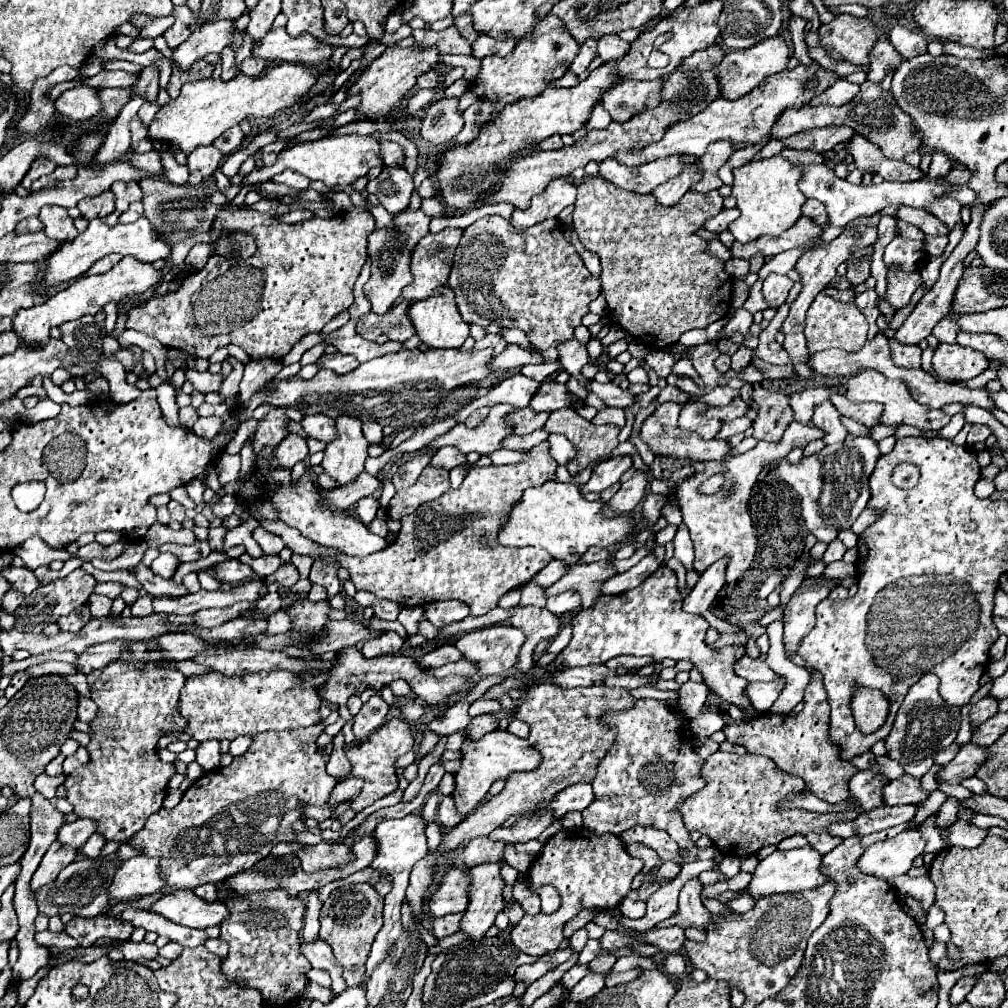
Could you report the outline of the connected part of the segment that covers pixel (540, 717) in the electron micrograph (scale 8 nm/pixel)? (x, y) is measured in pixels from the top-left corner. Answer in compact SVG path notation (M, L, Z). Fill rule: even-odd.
M537 685L529 689L529 699L517 709L515 717L529 725L527 741L541 753L541 765L533 771L511 773L505 781L505 787L499 795L483 801L475 811L471 811L457 827L453 827L439 851L455 849L465 845L475 837L485 837L489 831L499 827L511 815L521 815L521 811L533 811L545 799L553 799L553 795L575 783L591 783L595 777L597 763L601 755L613 743L613 731L609 727L601 727L597 719L607 709L629 709L633 705L633 697L629 691L621 687L573 687L565 689L565 693L553 685Z

